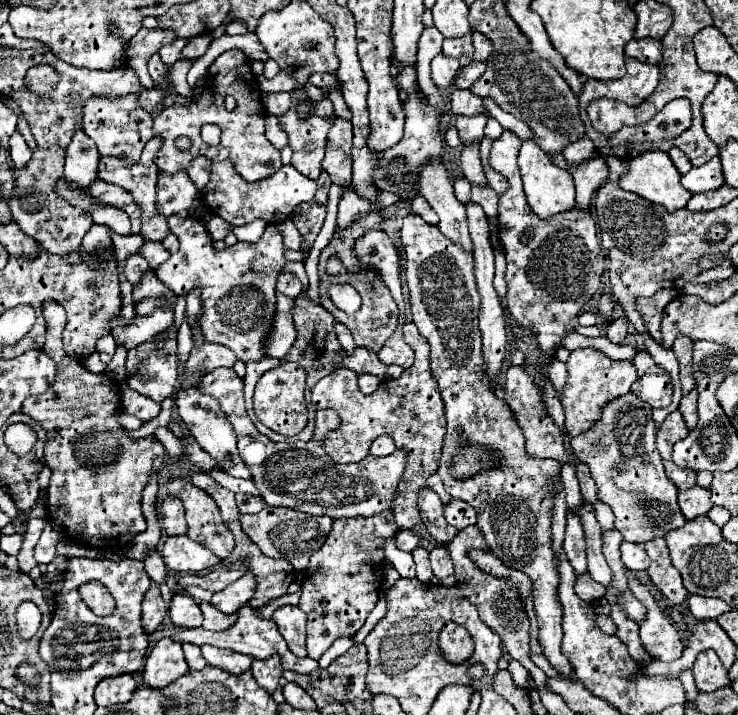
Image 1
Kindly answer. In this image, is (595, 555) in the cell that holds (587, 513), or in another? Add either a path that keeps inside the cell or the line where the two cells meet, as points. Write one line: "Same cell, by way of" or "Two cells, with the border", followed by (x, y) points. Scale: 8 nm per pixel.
Same cell, by way of (590, 534)

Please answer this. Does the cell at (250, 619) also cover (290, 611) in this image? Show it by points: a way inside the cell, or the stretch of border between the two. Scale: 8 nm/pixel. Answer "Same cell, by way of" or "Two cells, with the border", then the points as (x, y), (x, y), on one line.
Two cells, with the border (271, 618), (278, 627), (279, 633), (282, 634), (283, 641), (287, 642), (288, 648), (296, 656), (306, 657), (307, 655)

